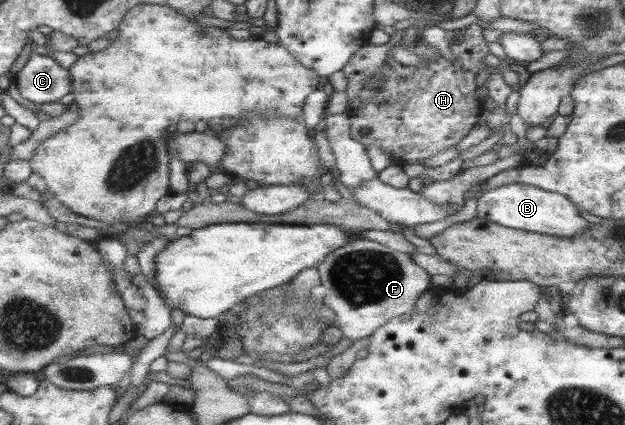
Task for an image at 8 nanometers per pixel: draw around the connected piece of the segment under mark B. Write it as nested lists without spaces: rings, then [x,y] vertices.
[[[508,183],[483,192],[476,199],[476,217],[511,229],[541,233],[551,237],[579,235],[588,224],[564,195],[522,183]]]

